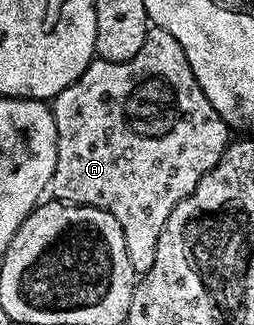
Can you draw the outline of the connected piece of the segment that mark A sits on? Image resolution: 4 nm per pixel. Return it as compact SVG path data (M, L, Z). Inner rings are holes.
M151 25L144 44L136 56L127 62L109 62L103 58L90 63L84 73L64 92L52 99L56 120L56 168L48 187L51 199L91 206L108 212L124 232L128 248L128 264L141 276L156 260L156 244L172 208L180 204L200 184L200 180L224 156L232 141L232 131L226 121L208 104L208 96L196 84L184 48L176 44L176 36L168 36Z

